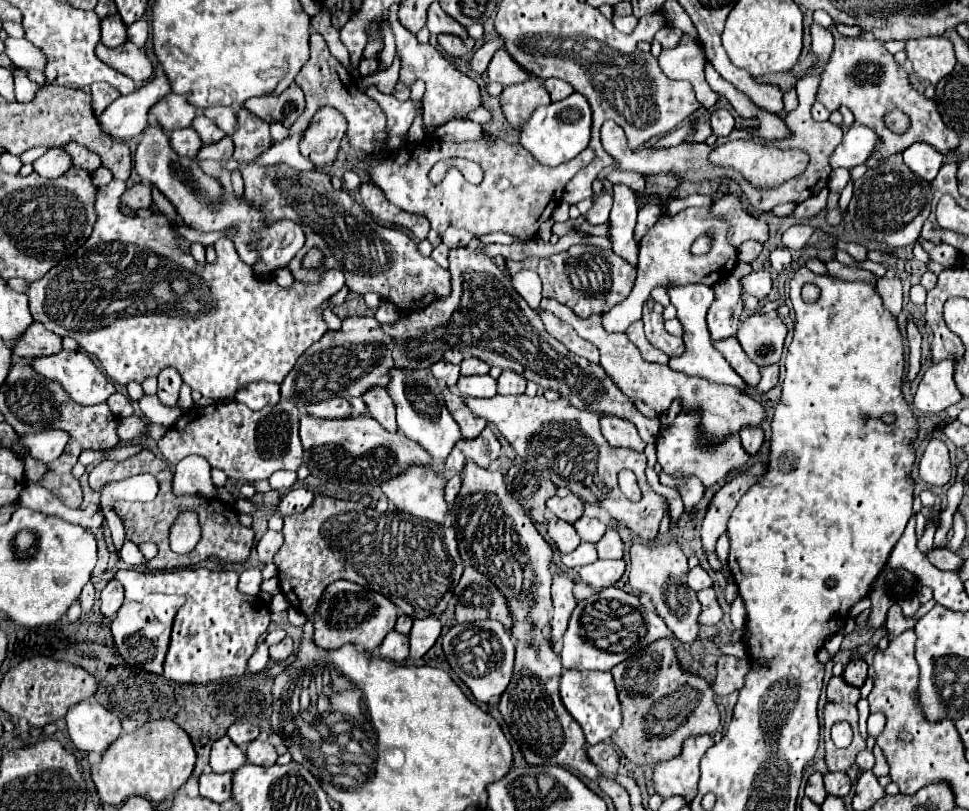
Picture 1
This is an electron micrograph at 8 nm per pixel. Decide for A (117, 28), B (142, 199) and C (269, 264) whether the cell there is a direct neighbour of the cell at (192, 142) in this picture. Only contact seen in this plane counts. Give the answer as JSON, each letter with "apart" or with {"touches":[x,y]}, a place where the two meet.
{"A":"apart","B":"apart","C":{"touches":[173,148]}}

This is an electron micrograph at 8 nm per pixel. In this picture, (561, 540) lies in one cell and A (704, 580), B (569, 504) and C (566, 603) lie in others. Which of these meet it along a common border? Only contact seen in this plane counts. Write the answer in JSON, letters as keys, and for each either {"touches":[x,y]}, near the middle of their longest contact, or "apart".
{"A":"apart","B":{"touches":[561,519]},"C":"apart"}

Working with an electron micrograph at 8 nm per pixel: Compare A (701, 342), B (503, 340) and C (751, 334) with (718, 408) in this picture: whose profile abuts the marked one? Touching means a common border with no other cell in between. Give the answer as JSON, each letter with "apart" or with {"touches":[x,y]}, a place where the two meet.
{"A":{"touches":[706,379]},"B":{"touches":[625,393]},"C":"apart"}

